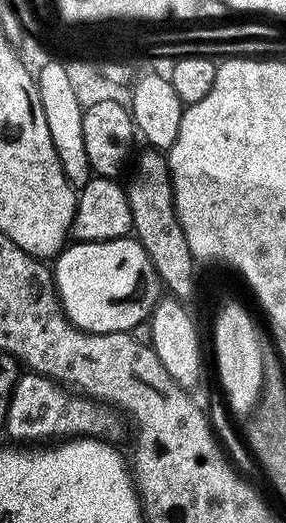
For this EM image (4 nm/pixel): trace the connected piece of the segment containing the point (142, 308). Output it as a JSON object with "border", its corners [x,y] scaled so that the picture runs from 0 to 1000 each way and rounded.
{"border":[[[469,451],[413,453],[409,457],[381,457],[378,461],[273,461],[238,467],[231,474],[189,493],[185,505],[185,535],[189,553],[206,564],[206,583],[220,589],[220,598],[245,614],[266,621],[273,629],[294,629],[301,637],[437,637],[455,633],[472,620],[493,620],[517,612],[531,585],[542,583],[563,556],[559,539],[549,535],[538,511],[528,507],[524,491],[507,480],[507,472]]]}

